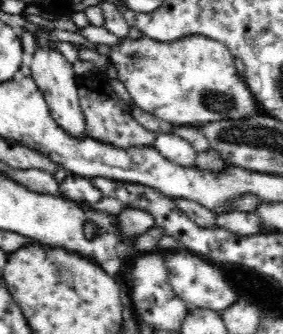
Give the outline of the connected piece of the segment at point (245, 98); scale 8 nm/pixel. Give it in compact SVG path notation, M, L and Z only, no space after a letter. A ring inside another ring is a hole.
M147 35L138 39L127 36L110 46L108 58L133 105L172 125L197 127L263 114L243 75L237 73L234 56L219 41L201 35L171 42L153 40Z

